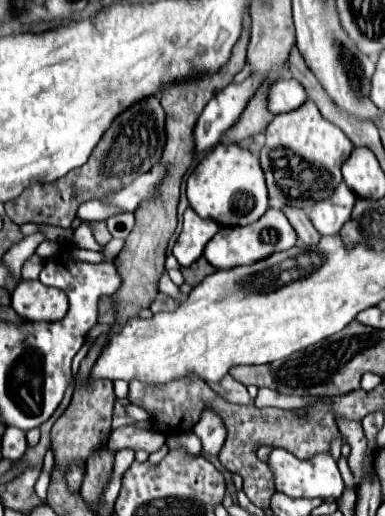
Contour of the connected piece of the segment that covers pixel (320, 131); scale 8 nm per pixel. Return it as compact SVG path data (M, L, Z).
M310 99L290 113L276 115L268 123L264 135L266 143L260 151L260 163L270 197L278 205L302 209L308 209L314 199L328 197L328 193L336 189L336 185L342 181L340 167L354 149L342 129L326 121Z

